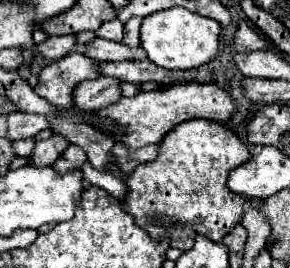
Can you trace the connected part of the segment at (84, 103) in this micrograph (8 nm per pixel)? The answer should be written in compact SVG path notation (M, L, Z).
M98 77L92 81L82 81L74 91L74 105L80 111L98 111L120 99L120 81L112 77Z

